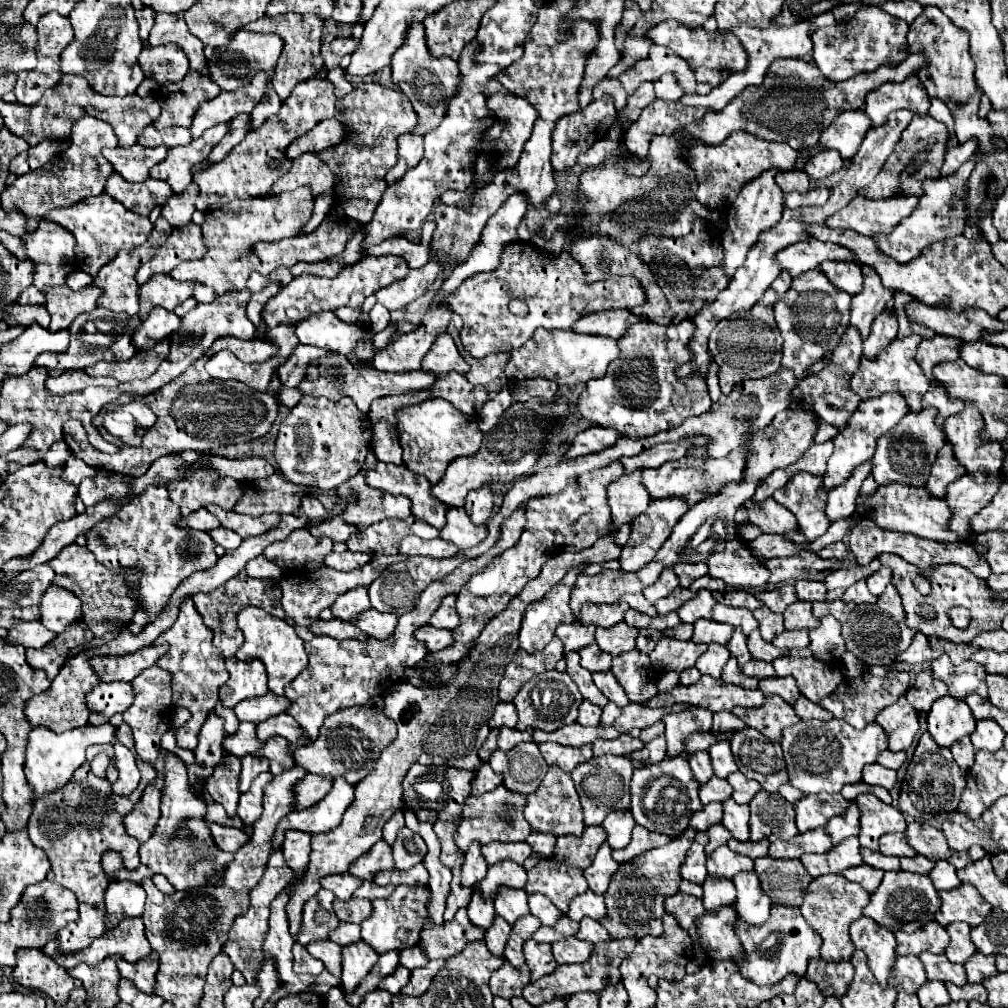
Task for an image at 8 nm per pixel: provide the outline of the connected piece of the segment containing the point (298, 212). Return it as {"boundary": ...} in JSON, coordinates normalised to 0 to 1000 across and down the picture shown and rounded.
{"boundary":[[[299,185],[291,190],[281,190],[275,194],[261,194],[261,196],[247,196],[247,198],[231,198],[223,206],[215,210],[205,210],[201,220],[201,238],[205,244],[205,252],[193,260],[182,260],[172,266],[170,274],[178,278],[193,278],[193,296],[195,300],[211,300],[215,294],[221,294],[229,288],[247,288],[249,298],[245,300],[245,313],[253,321],[265,329],[265,321],[259,315],[259,310],[269,294],[273,294],[291,272],[285,264],[275,266],[273,270],[261,274],[255,266],[259,266],[259,258],[251,252],[251,244],[259,238],[281,238],[295,234],[301,224],[307,220],[311,212],[313,196],[307,185]]]}

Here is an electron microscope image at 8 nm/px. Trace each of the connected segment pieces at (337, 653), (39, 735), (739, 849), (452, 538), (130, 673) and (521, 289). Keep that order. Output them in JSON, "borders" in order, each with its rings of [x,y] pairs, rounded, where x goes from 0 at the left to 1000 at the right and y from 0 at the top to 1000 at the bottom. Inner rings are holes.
{"borders":[[[[517,502],[517,504],[513,504],[513,508],[509,508],[509,512],[505,512],[497,520],[495,534],[485,548],[481,548],[475,554],[463,556],[453,565],[449,565],[445,571],[426,579],[420,585],[414,601],[408,607],[404,607],[402,611],[396,611],[394,623],[392,623],[392,627],[386,635],[378,637],[378,635],[366,633],[364,637],[356,637],[356,635],[332,635],[332,633],[326,633],[326,631],[311,631],[307,637],[303,637],[303,645],[307,649],[307,659],[291,677],[287,677],[283,681],[283,690],[289,696],[285,706],[297,716],[297,720],[303,722],[305,732],[314,734],[316,722],[318,722],[320,712],[324,708],[330,708],[330,706],[334,706],[338,702],[346,702],[346,700],[364,698],[370,690],[380,688],[382,683],[386,683],[386,679],[396,677],[404,663],[408,663],[416,655],[420,655],[424,643],[422,643],[420,637],[414,637],[410,627],[416,621],[426,619],[428,609],[436,603],[436,597],[443,589],[455,589],[457,583],[465,577],[465,573],[471,567],[479,565],[491,552],[495,552],[497,548],[507,544],[515,536],[521,520],[523,520],[521,502]]],[[[108,716],[98,718],[98,720],[84,718],[80,722],[72,722],[63,728],[57,728],[47,720],[35,720],[29,728],[29,738],[27,738],[27,748],[25,748],[25,770],[27,770],[27,776],[31,778],[31,782],[35,784],[33,792],[39,792],[45,786],[53,786],[53,784],[61,782],[63,778],[66,778],[70,774],[72,766],[84,756],[86,740],[104,738],[104,736],[116,738],[112,734],[112,726],[114,726],[114,722]]],[[[725,831],[721,839],[723,839],[727,845],[737,847],[737,849],[743,849],[743,851],[749,853],[749,851],[755,851],[755,849],[761,847],[763,833],[755,833],[755,835],[745,835],[745,833],[741,833],[741,835],[733,835],[733,833]]],[[[447,504],[443,508],[443,520],[436,532],[451,540],[455,546],[465,546],[483,534],[483,524],[469,520],[459,504]]],[[[150,639],[146,643],[140,643],[138,647],[124,649],[124,651],[92,651],[90,659],[96,671],[100,671],[102,677],[114,677],[124,675],[130,677],[136,673],[136,669],[148,661],[152,661],[160,651],[166,647],[166,639]]],[[[517,238],[501,246],[495,264],[489,270],[467,274],[445,292],[449,310],[459,315],[459,345],[469,355],[481,355],[489,349],[507,349],[521,341],[531,325],[564,327],[582,310],[606,306],[626,308],[640,300],[640,288],[628,274],[606,274],[598,280],[582,282],[576,262],[564,250],[559,250],[551,258],[537,258],[533,246]],[[507,298],[517,298],[523,306],[507,310]]]]}

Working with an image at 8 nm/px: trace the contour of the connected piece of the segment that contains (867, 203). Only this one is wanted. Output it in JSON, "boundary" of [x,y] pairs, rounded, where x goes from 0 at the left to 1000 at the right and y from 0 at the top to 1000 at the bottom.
{"boundary":[[[848,194],[838,206],[834,206],[834,210],[828,210],[820,218],[820,224],[842,226],[866,236],[870,232],[886,230],[886,226],[898,218],[910,202],[910,194],[886,194],[878,198],[858,198],[856,194]]]}

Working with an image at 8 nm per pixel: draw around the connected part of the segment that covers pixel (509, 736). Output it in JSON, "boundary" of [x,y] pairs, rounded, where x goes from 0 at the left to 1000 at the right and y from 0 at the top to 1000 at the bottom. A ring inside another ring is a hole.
{"boundary":[[[497,722],[493,736],[495,736],[495,742],[499,742],[503,746],[509,740],[513,740],[515,736],[525,736],[525,734],[527,734],[525,726],[515,726],[515,724],[509,724],[509,722]]]}

